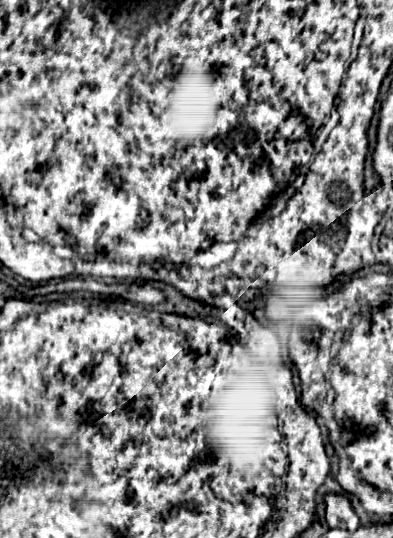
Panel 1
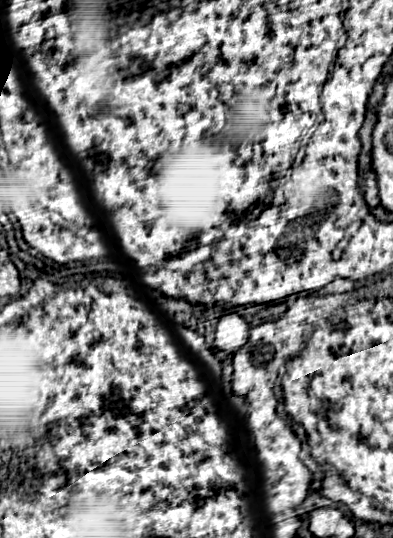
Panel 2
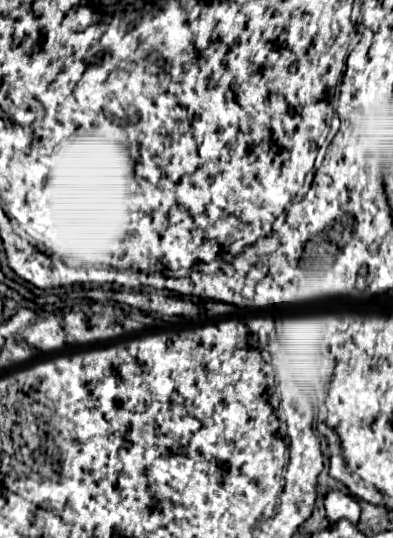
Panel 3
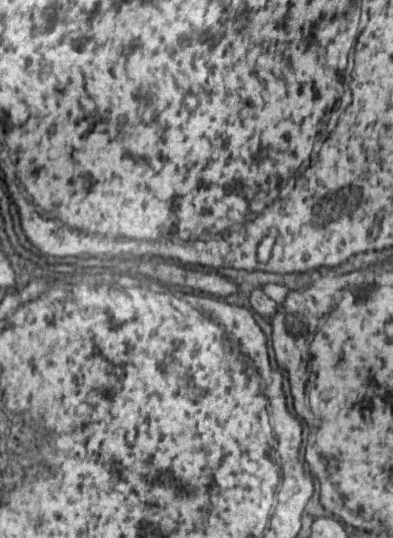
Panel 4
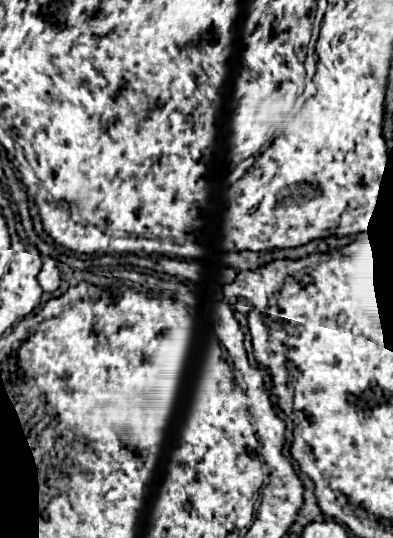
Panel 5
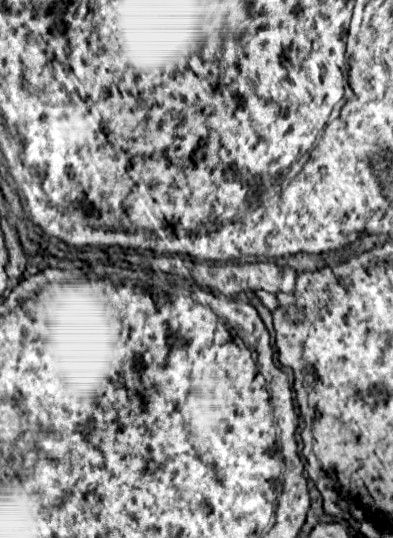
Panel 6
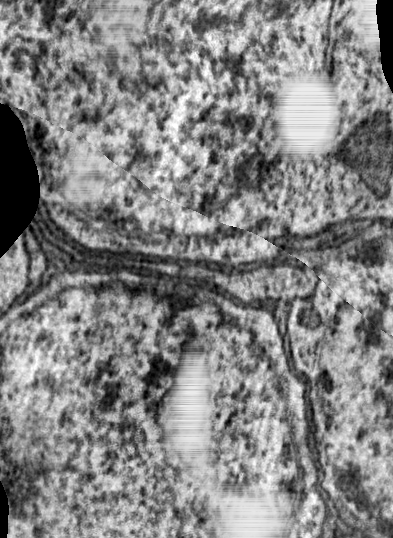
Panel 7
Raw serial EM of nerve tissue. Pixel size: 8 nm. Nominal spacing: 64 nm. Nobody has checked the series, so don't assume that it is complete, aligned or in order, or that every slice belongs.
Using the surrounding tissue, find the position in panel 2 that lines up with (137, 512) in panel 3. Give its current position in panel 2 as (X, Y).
(173, 515)

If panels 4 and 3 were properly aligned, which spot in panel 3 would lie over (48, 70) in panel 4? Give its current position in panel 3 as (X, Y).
(37, 91)

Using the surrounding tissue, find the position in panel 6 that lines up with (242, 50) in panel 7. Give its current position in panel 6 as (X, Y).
(258, 60)

